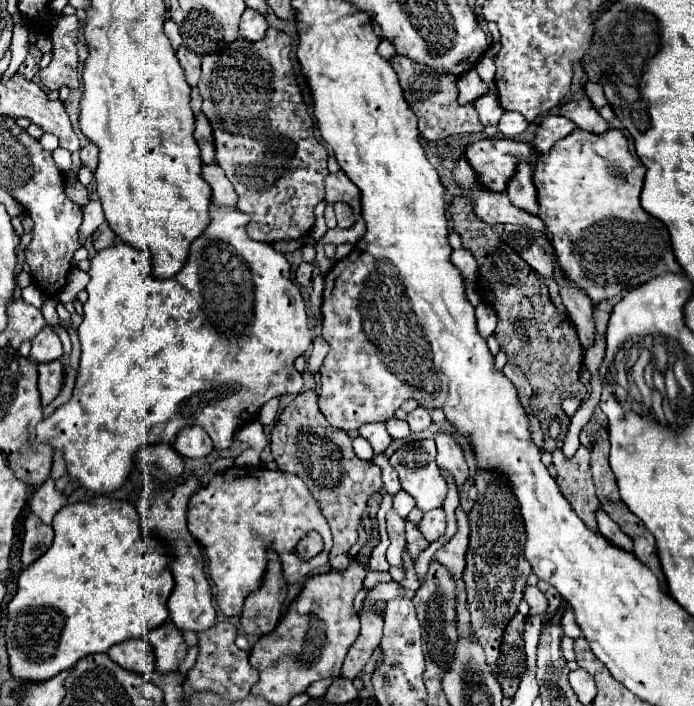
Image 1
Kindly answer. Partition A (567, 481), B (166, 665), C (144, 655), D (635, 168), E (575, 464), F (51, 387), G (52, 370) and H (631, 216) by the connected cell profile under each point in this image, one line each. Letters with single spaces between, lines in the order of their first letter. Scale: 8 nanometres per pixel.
A E
B
C
D H
F G

